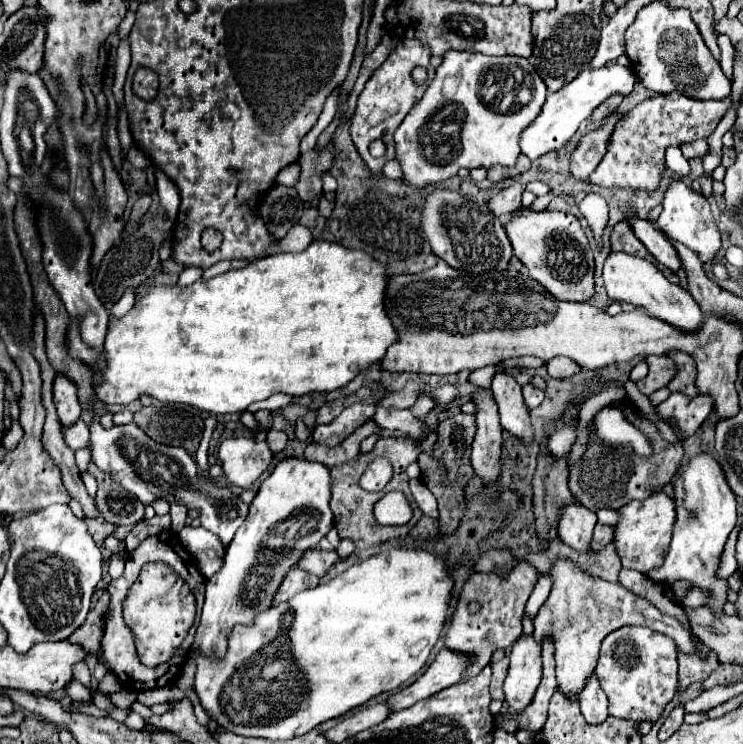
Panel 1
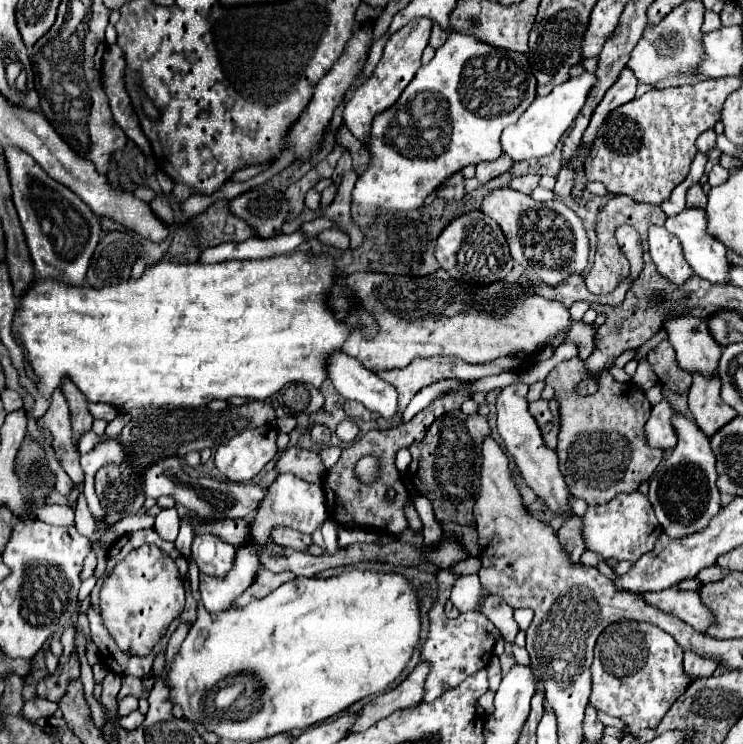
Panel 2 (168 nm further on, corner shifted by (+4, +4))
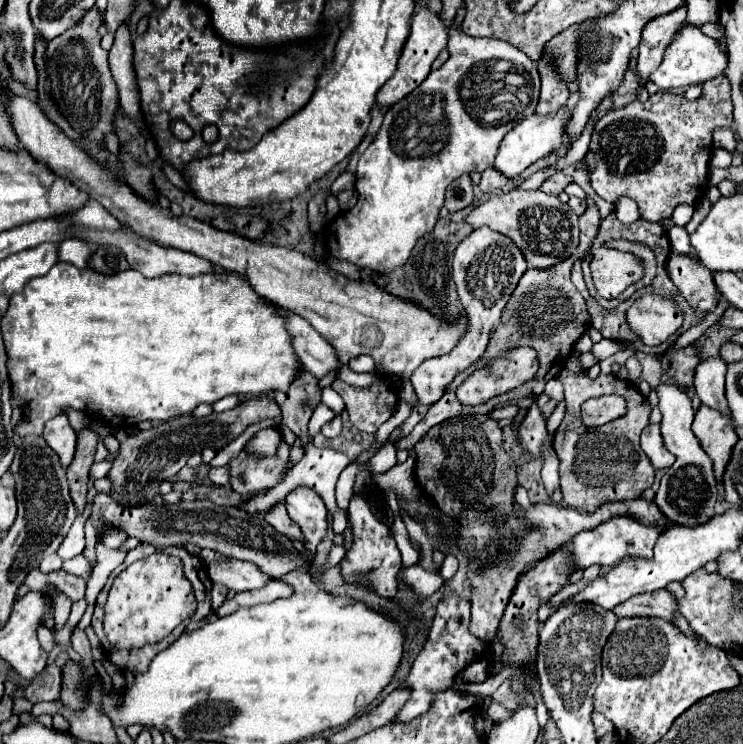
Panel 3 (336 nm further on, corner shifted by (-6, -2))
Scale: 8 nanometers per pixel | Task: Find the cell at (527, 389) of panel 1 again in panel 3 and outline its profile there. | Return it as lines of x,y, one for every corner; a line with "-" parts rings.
556,378
548,380
548,382
546,382
546,390
544,390
544,394
560,402
560,400
564,398
564,390
562,390
562,384
560,384
560,380
556,380

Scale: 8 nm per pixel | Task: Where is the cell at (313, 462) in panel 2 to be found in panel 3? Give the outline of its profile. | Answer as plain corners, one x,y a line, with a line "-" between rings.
282,444
280,452
272,458
256,458
242,452
236,460
230,462
232,466
232,488
240,494
254,494
260,490
268,490
288,474
288,446

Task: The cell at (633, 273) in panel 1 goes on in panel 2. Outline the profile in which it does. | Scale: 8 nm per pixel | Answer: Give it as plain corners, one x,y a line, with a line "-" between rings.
676,316
666,320
664,326
670,334
670,344
676,350
678,366
688,374
700,374
712,378
718,370
722,356
720,346
710,338
706,322
698,322
692,316

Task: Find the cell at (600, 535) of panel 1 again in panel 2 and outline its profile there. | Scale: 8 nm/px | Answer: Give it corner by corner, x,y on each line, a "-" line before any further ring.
570,516
560,530
556,532
562,548
568,552
570,562
578,562
582,552
584,552
584,542
582,542
582,520
578,516

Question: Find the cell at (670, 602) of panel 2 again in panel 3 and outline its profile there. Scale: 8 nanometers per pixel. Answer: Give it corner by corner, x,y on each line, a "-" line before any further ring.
662,588
660,592
646,592
640,596
632,596
632,600
626,600
624,604
618,604
614,614
618,618
634,618
634,616
644,616
644,618
662,618
668,622
674,622
674,614
678,612
676,608
676,598
670,590

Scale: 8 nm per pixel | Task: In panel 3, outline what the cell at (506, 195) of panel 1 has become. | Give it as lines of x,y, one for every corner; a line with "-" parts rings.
556,172
556,174
552,174
548,180
542,182
540,190
546,192
546,194
554,194
554,196
556,196
556,194
560,194
560,192
564,190
564,186
566,186
568,182
572,182
570,176
566,176
566,174
562,174
562,172

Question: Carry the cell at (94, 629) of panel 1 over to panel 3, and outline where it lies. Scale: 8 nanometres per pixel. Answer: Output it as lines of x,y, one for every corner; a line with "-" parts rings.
60,652
54,660
54,664
46,666
42,674
38,674
26,688
24,694
26,698
36,704
44,700
58,700
60,698
60,688
62,688
62,666
70,660
68,652

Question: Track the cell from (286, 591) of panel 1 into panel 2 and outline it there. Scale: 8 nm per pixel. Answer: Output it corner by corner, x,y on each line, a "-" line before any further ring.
258,570
254,582
250,588
246,588
236,600
234,600
234,606
246,606
252,602
252,598
264,598
266,594
270,594
272,590
276,590
278,586
282,586
284,582
288,580
294,580
294,574
290,572
282,572
282,574
274,574
270,570

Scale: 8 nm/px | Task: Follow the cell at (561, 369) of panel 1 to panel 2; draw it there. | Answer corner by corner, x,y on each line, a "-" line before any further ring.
572,358
552,368
546,376
546,382
554,388
560,406
560,434
556,450
560,456
560,470
566,480
566,486
572,496
582,498
588,506
596,506
610,502
610,498
614,498
620,492
638,490
638,486
652,476
664,452
652,450
650,446
646,446
646,442
642,442
642,426
650,418
652,406
646,400
644,392
638,390
638,386
634,386
634,382
616,382
608,370
600,370
594,374
594,380
598,382
596,396
580,396
576,388
584,378
590,378
590,372
584,368
584,362
580,358

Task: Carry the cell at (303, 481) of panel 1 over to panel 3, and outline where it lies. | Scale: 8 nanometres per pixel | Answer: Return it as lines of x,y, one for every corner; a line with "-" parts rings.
296,488
286,496
288,516
302,528
308,556
316,554
316,546
328,530
328,510
324,500
312,488

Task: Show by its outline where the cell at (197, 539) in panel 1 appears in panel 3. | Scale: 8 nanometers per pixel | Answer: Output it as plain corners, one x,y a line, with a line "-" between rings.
224,556
214,558
208,564
208,576
212,582
224,584
230,592
258,590
270,580
270,576
260,572
256,564
248,564
244,560
226,560

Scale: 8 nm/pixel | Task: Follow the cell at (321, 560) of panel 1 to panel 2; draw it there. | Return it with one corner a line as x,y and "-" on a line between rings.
274,526
272,538
274,538
274,542
278,542
280,546
288,546
288,548
302,550
302,552
306,552
308,544
312,542
310,536
306,536
306,534
302,534
302,532
296,532
296,530
292,530
292,528
286,528
286,526

